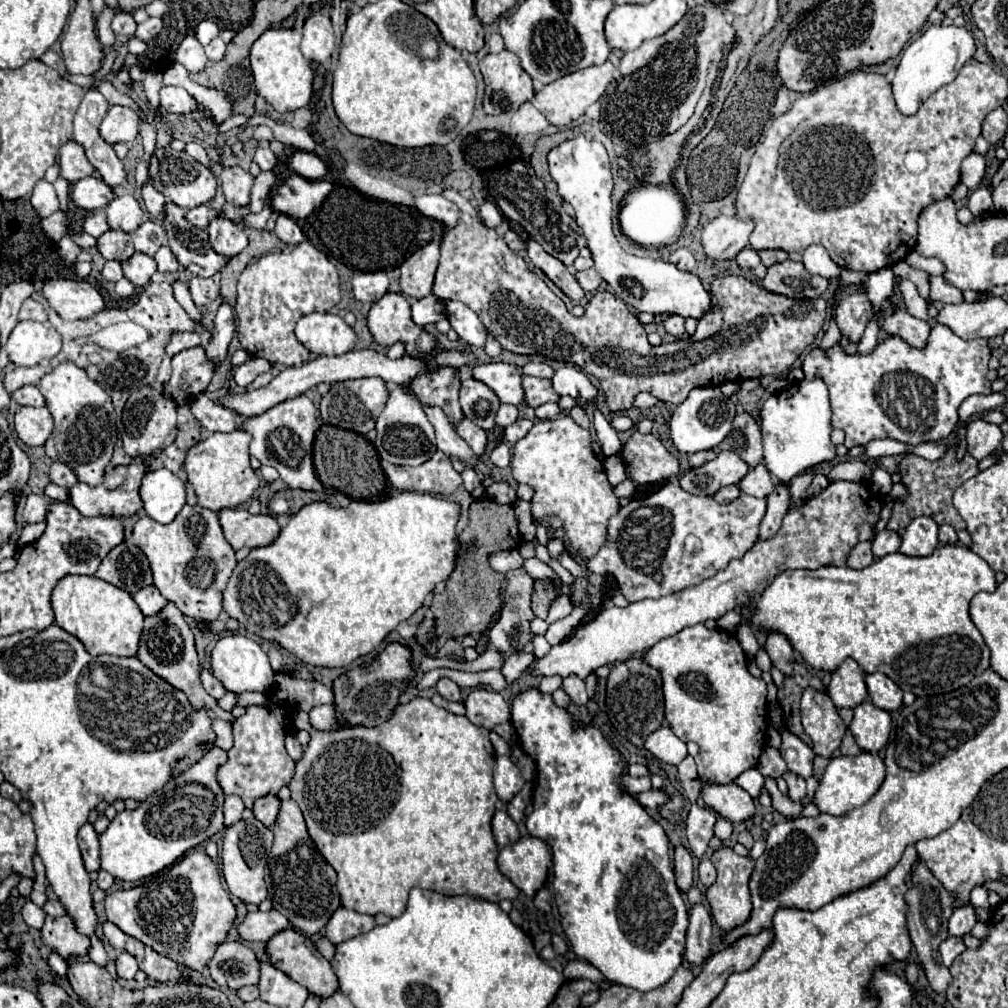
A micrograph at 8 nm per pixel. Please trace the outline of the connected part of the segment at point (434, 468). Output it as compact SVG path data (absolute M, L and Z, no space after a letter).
M440 450L422 466L394 466L390 462L382 462L384 474L388 482L396 490L414 490L414 492L430 492L430 494L452 494L460 484L460 474L452 468L452 462Z

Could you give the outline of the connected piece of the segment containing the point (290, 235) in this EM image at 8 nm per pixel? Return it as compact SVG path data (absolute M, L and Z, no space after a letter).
M280 214L280 218L276 220L276 228L274 228L274 234L284 242L284 244L300 244L306 240L304 232L298 228L298 224L286 216L286 214Z

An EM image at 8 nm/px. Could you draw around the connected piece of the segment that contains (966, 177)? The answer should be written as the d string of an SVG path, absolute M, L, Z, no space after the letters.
M972 152L964 162L962 162L962 178L960 182L966 184L968 188L976 188L982 184L986 174L986 162L980 154Z

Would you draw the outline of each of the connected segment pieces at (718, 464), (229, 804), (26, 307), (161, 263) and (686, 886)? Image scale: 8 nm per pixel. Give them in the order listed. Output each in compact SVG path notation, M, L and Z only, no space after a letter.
M722 450L714 460L706 462L704 466L688 470L680 478L680 486L690 494L710 496L724 486L738 484L748 474L748 470L750 466L736 452Z
M226 796L224 800L224 826L232 826L236 824L240 818L242 818L242 810L244 810L244 804L238 796Z
M28 298L26 302L22 302L22 308L20 308L20 314L18 314L18 320L36 320L36 322L46 322L46 310L40 302Z
M162 246L156 256L154 256L156 264L158 264L158 272L176 272L178 270L178 260L172 254L170 246Z
M684 846L674 848L674 874L676 884L682 892L688 892L692 886L692 874L694 874L694 862L692 854Z

